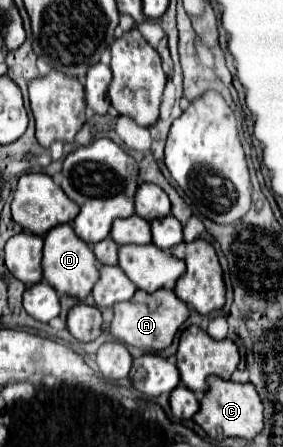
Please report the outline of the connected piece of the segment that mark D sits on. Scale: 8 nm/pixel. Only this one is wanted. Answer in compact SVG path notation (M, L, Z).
M57 225L43 239L45 239L45 249L43 249L43 277L45 277L45 281L55 291L59 291L59 295L77 297L79 301L83 301L91 293L93 285L99 279L99 265L97 265L97 259L93 259L91 247L75 235L71 225Z

